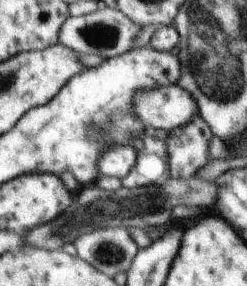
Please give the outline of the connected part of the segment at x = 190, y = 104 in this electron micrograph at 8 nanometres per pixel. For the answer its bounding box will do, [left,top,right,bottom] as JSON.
[134,85,201,132]

